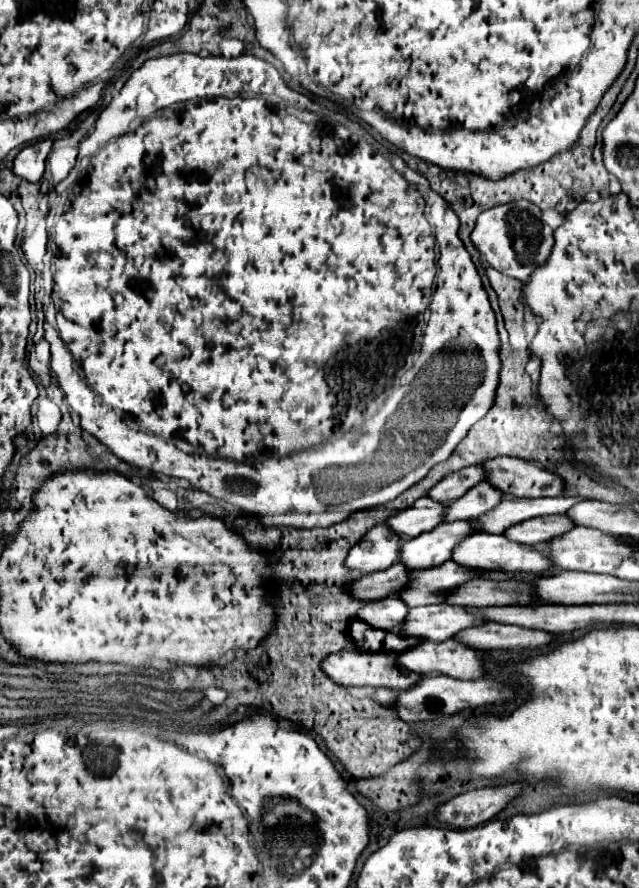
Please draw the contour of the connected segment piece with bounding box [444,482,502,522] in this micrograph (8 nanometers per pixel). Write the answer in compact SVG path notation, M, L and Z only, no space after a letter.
M480 482L472 486L464 496L460 496L460 500L454 500L452 504L444 506L444 522L478 518L480 514L492 510L500 500L500 490L496 490L488 482Z

